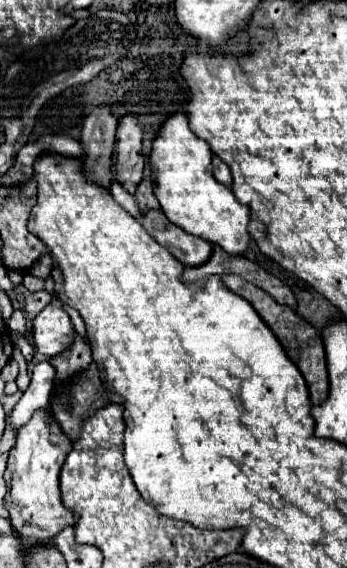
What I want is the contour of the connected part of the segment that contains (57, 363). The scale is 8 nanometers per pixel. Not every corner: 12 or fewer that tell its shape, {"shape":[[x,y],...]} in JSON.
{"shape":[[84,336],[52,358],[58,376],[68,380],[90,364],[90,344]]}

